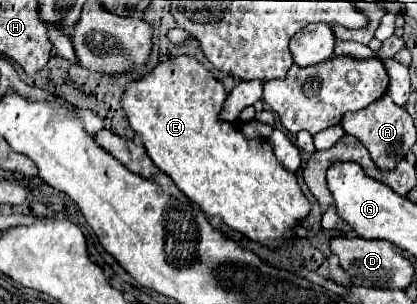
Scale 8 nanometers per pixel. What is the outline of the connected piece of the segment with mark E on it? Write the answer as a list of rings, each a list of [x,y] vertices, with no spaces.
[[[175,55],[167,61],[159,61],[153,71],[129,83],[121,95],[121,109],[127,115],[129,127],[141,135],[151,161],[167,173],[193,203],[207,215],[221,217],[225,225],[251,241],[275,247],[293,235],[293,227],[309,213],[309,201],[299,189],[297,177],[277,161],[267,139],[247,139],[239,123],[229,123],[219,117],[225,97],[225,85],[215,79],[201,61],[189,55]]]

